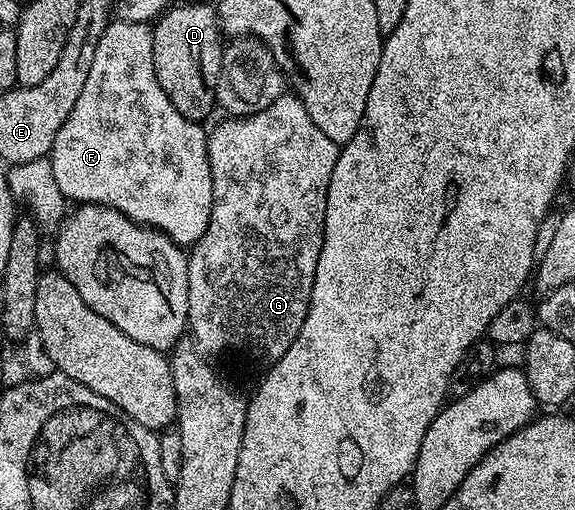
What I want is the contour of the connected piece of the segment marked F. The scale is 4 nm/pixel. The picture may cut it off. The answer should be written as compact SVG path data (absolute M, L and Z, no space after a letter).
M113 20L108 23L106 32L102 32L102 40L98 40L98 49L94 51L94 61L90 63L86 85L74 103L74 109L70 112L70 116L66 116L66 124L62 124L62 128L58 128L58 136L54 136L50 161L54 172L54 181L58 184L58 188L62 188L65 199L72 201L73 198L73 203L114 208L125 214L127 218L133 218L140 225L160 231L175 246L181 248L193 247L200 238L200 234L207 228L211 214L212 197L214 196L214 185L211 183L211 166L208 159L208 134L201 123L186 120L186 116L182 116L182 112L178 112L178 108L174 108L174 104L170 104L170 96L166 96L166 92L162 92L162 84L158 84L158 76L154 72L152 26L147 22Z

